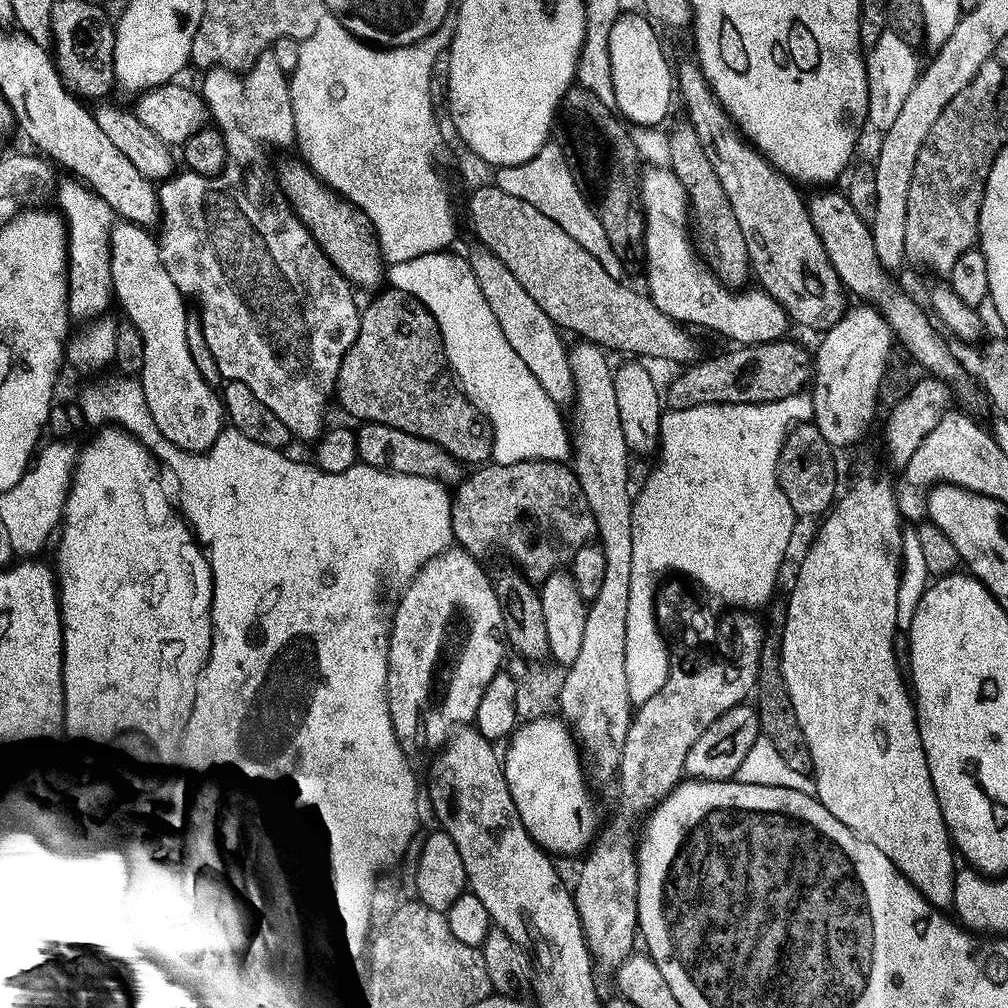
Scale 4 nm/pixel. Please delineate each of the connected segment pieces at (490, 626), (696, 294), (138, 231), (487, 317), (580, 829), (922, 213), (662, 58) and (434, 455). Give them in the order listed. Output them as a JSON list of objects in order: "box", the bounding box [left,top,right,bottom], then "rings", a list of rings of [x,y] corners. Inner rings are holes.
[{"box":[388,546,506,749],"rings":[[[450,546],[446,551],[440,552],[438,555],[436,555],[434,558],[432,558],[430,560],[430,562],[424,564],[423,567],[420,568],[420,571],[417,572],[416,575],[413,576],[411,578],[411,580],[405,585],[406,590],[405,590],[404,594],[401,596],[401,598],[398,602],[398,606],[397,606],[395,612],[394,612],[394,618],[392,617],[392,619],[391,619],[390,631],[389,631],[389,634],[388,634],[388,692],[400,692],[400,684],[404,684],[404,688],[408,688],[408,696],[404,696],[404,700],[388,700],[388,705],[390,706],[390,718],[392,719],[392,725],[394,726],[394,730],[396,731],[396,737],[400,740],[401,744],[403,744],[405,746],[411,746],[411,744],[413,744],[413,746],[416,747],[416,748],[424,748],[424,747],[436,748],[437,747],[436,749],[439,749],[441,747],[441,745],[443,745],[445,743],[446,736],[443,736],[443,732],[447,730],[448,723],[452,723],[452,724],[457,723],[456,725],[459,725],[461,722],[464,722],[464,721],[459,722],[459,720],[464,720],[464,719],[467,718],[467,716],[468,716],[468,719],[469,719],[469,717],[471,717],[474,713],[476,713],[476,711],[478,710],[478,704],[480,702],[482,702],[482,696],[486,693],[486,688],[490,684],[491,680],[496,675],[498,675],[499,672],[501,672],[502,665],[505,663],[506,655],[504,656],[504,648],[505,648],[505,652],[506,652],[506,640],[503,639],[500,636],[500,630],[498,630],[498,628],[494,628],[494,626],[496,626],[496,622],[498,622],[498,614],[494,614],[494,599],[499,596],[499,593],[497,592],[496,588],[493,588],[491,582],[486,578],[486,574],[485,574],[483,568],[480,566],[480,564],[481,564],[481,561],[477,557],[469,554],[469,552],[466,551],[464,548],[459,547],[459,546]],[[457,609],[460,610],[466,616],[466,620],[468,622],[468,637],[466,637],[465,640],[464,640],[464,649],[462,649],[461,652],[460,652],[460,661],[457,662],[456,673],[454,673],[453,676],[452,676],[452,689],[450,689],[449,692],[448,692],[448,701],[445,702],[444,708],[438,709],[437,712],[432,712],[432,700],[431,700],[430,697],[428,697],[428,687],[430,687],[431,684],[432,684],[431,670],[432,670],[432,666],[434,664],[434,658],[440,652],[440,643],[442,643],[443,640],[444,640],[444,636],[445,636],[446,630],[448,628],[448,622],[453,618]]]},{"box":[638,166,790,346],"rings":[[[648,166],[643,169],[638,183],[644,215],[643,263],[648,264],[646,294],[654,306],[679,324],[709,328],[728,340],[737,340],[734,342],[740,346],[781,339],[790,325],[790,317],[784,307],[756,286],[733,291],[727,284],[720,283],[698,255],[690,235],[690,205],[682,182],[678,182],[667,167]]]},{"box":[112,222,226,452],"rings":[[[120,222],[112,229],[112,291],[115,303],[128,308],[127,319],[142,334],[144,339],[144,361],[138,373],[142,390],[146,394],[146,406],[154,418],[154,426],[174,446],[186,452],[205,452],[226,427],[226,413],[221,393],[199,373],[198,366],[190,354],[186,342],[186,322],[189,309],[184,309],[185,297],[166,272],[160,257],[157,237],[147,227]]]},{"box":[386,250,570,465],"rings":[[[452,250],[422,254],[391,265],[386,280],[395,291],[422,302],[436,319],[449,369],[459,387],[466,390],[468,401],[490,421],[491,459],[495,463],[506,465],[523,460],[564,462],[569,459],[570,434],[564,430],[561,409],[548,397],[538,378],[534,378],[526,362],[522,362],[514,352],[514,346],[506,340],[494,310],[487,305],[486,298],[482,298],[478,278],[474,278],[474,270],[465,257],[463,260],[455,256]]]},{"box":[502,714,596,857],"rings":[[[552,714],[537,720],[529,720],[521,723],[512,732],[511,742],[508,753],[505,751],[502,756],[504,777],[510,794],[516,800],[518,814],[526,830],[532,835],[532,841],[539,844],[545,852],[555,854],[557,857],[558,855],[572,856],[580,851],[583,853],[589,847],[588,839],[596,832],[596,804],[592,801],[591,794],[588,793],[589,781],[586,779],[586,768],[582,763],[581,749],[567,723]]]},{"box":[904,58,1006,278],"rings":[[[996,58],[982,63],[969,85],[938,115],[918,152],[906,205],[904,259],[910,265],[929,268],[944,278],[951,277],[954,264],[977,243],[984,183],[994,158],[1002,147],[1002,125],[996,118],[996,99],[1006,68]]]},{"box":[610,11,674,128],"rings":[[[621,11],[610,29],[610,74],[616,100],[614,108],[629,125],[656,128],[663,125],[663,120],[672,108],[674,68],[668,65],[668,56],[656,37],[657,29],[652,21],[639,11],[636,12]]]},{"box":[355,422,462,486],"rings":[[[364,422],[359,427],[355,429],[359,463],[398,474],[430,478],[445,486],[455,486],[460,483],[462,465],[446,450],[442,450],[442,446],[438,446],[426,438],[406,434],[406,430],[398,430],[394,426],[386,426],[378,422]]]}]

